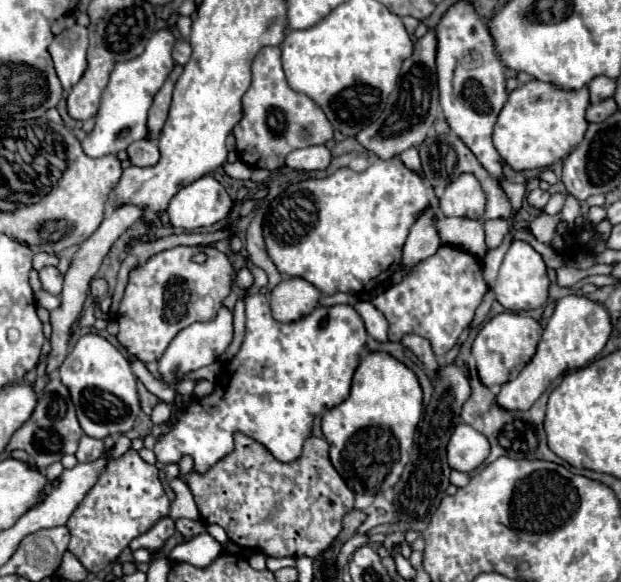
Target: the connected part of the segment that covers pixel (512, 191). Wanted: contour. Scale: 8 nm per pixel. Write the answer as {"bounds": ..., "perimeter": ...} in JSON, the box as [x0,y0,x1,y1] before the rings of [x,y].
{"bounds":[499,178,526,212],"perimeter":[[[501,178],[499,184],[501,184],[501,188],[507,192],[507,196],[509,196],[509,200],[511,200],[511,206],[513,206],[513,212],[515,212],[515,210],[521,206],[523,196],[526,196],[526,183],[513,184],[513,182],[509,182],[507,178]]]}

